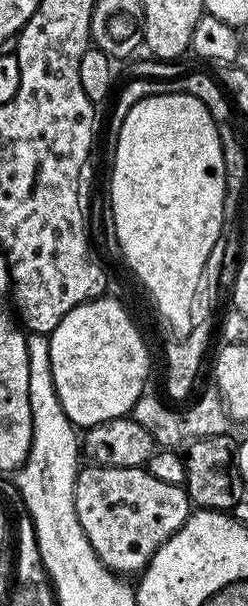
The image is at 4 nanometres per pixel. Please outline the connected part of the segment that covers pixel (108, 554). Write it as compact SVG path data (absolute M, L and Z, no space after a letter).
M95 463L76 474L74 507L90 547L94 547L103 565L117 575L143 573L158 547L183 527L190 512L184 485L162 483L144 467L131 469Z

